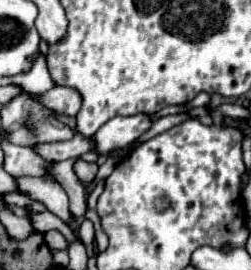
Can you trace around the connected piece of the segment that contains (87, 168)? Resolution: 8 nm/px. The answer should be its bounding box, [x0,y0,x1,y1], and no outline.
[73,158,99,188]

